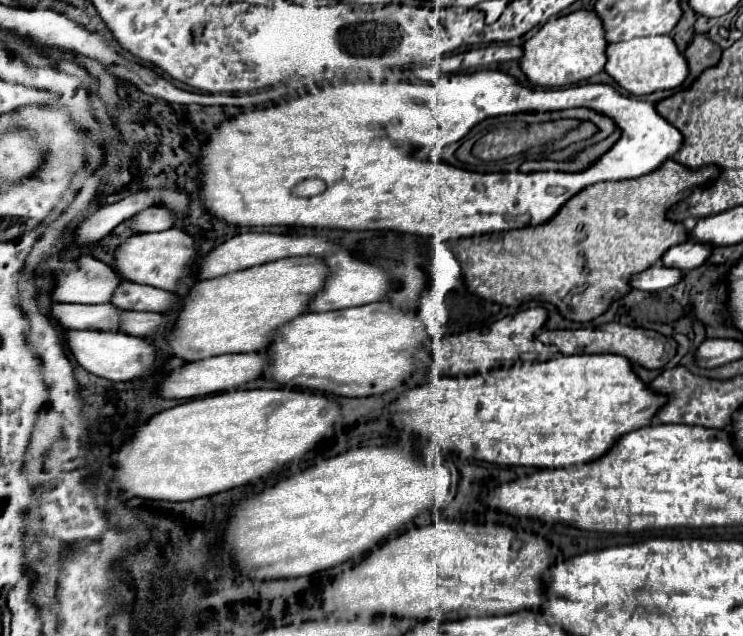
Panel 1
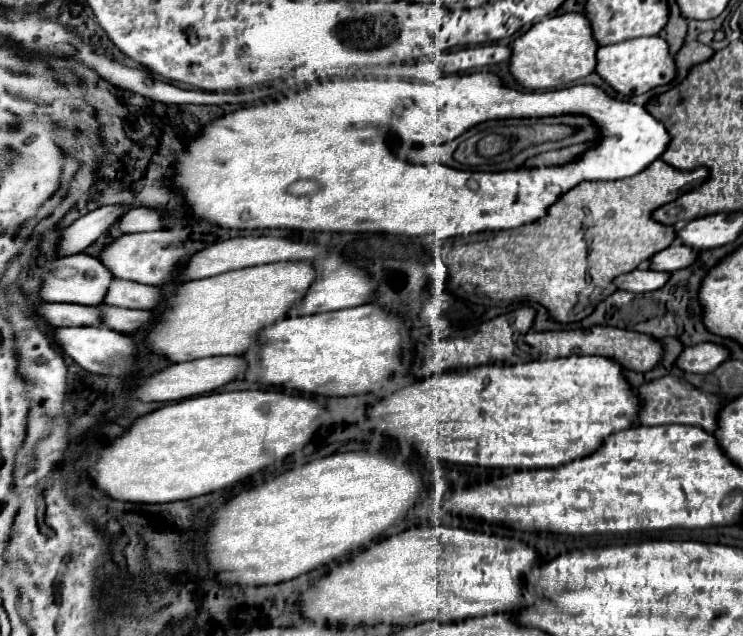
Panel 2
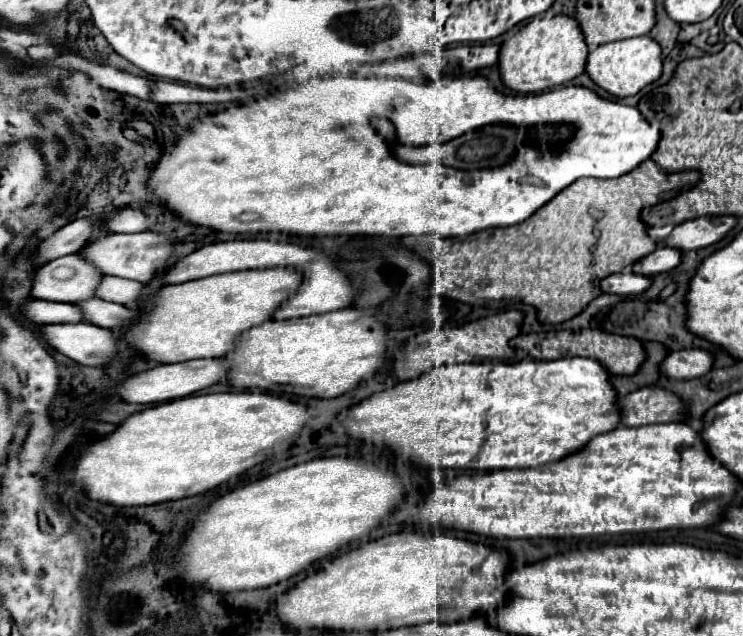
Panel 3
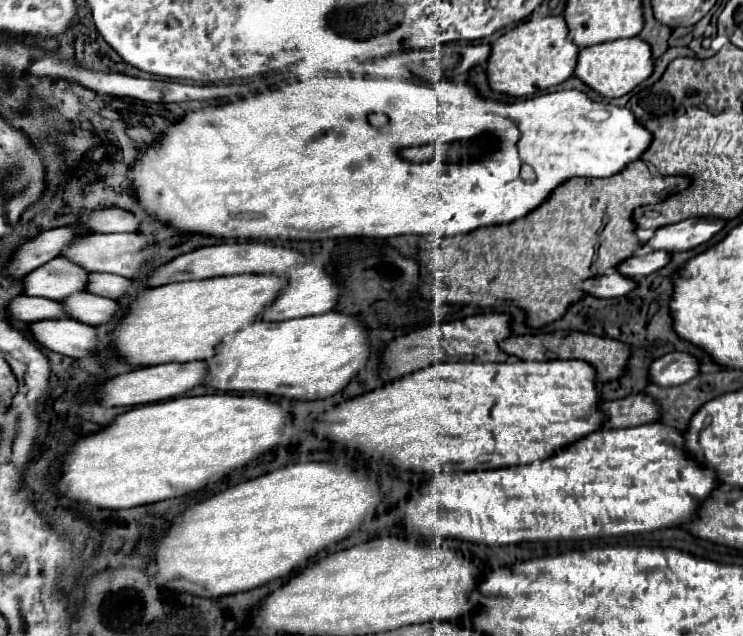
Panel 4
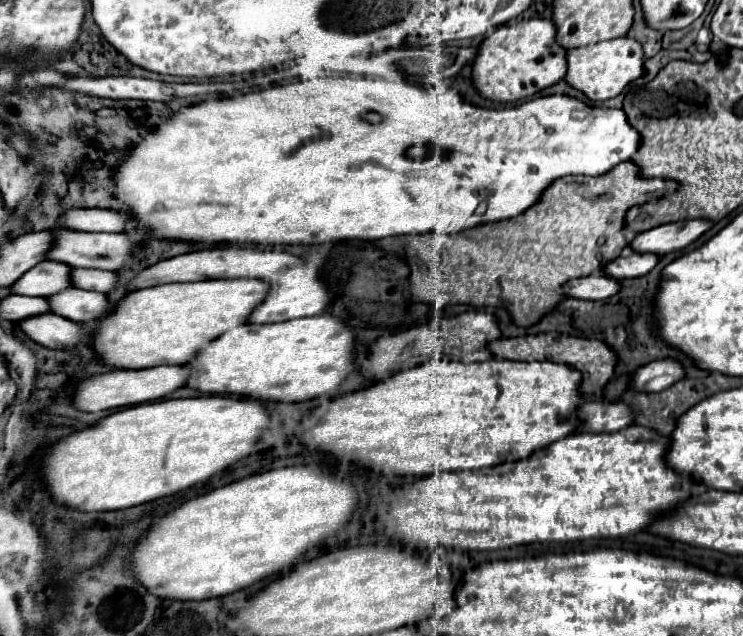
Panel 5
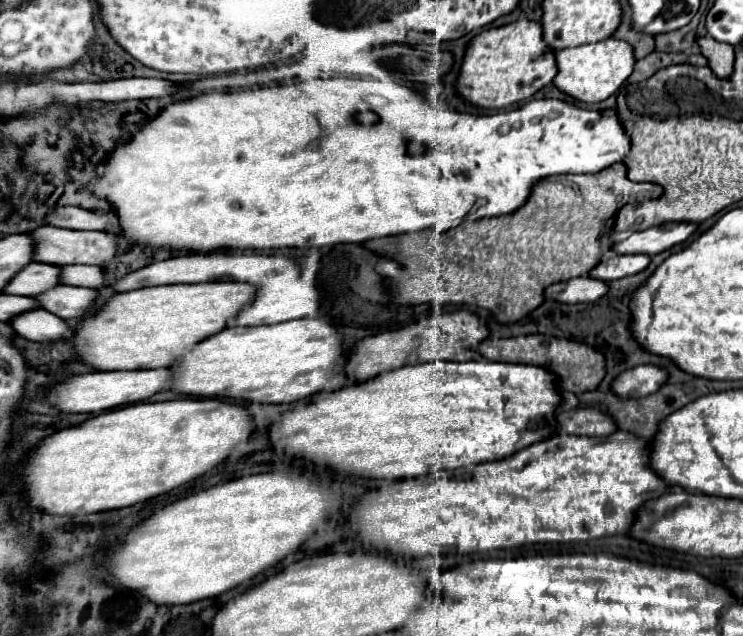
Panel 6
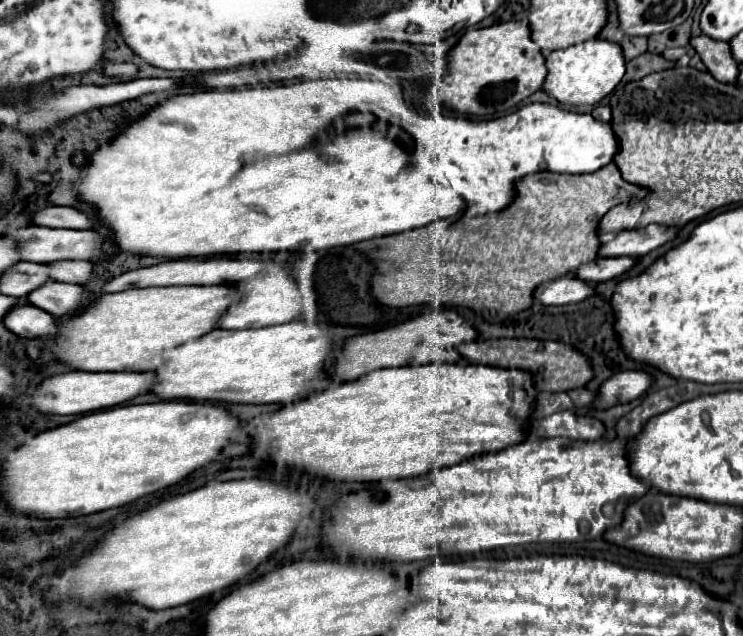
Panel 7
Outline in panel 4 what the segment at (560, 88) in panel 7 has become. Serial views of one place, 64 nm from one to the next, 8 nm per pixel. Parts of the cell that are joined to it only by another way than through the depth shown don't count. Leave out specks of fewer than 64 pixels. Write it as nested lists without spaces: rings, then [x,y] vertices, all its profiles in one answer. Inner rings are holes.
[[[638,36],[582,48],[576,66],[576,76],[606,98],[618,98],[632,92],[636,86],[646,82],[652,76],[652,72],[654,72],[652,46]]]

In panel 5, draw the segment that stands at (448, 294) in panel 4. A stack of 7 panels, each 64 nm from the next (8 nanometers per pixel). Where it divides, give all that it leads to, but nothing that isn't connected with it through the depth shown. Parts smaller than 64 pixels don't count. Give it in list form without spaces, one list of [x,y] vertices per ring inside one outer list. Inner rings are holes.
[[[628,160],[606,176],[558,178],[526,214],[512,220],[480,224],[454,236],[384,238],[376,246],[392,254],[398,252],[410,264],[412,274],[406,290],[414,300],[440,306],[496,306],[500,298],[512,312],[514,322],[530,328],[566,298],[562,288],[568,280],[594,272],[594,254],[602,260],[600,270],[622,254],[628,246],[624,218],[632,206],[658,200],[678,190],[678,186],[672,180],[642,178],[640,168]]]

